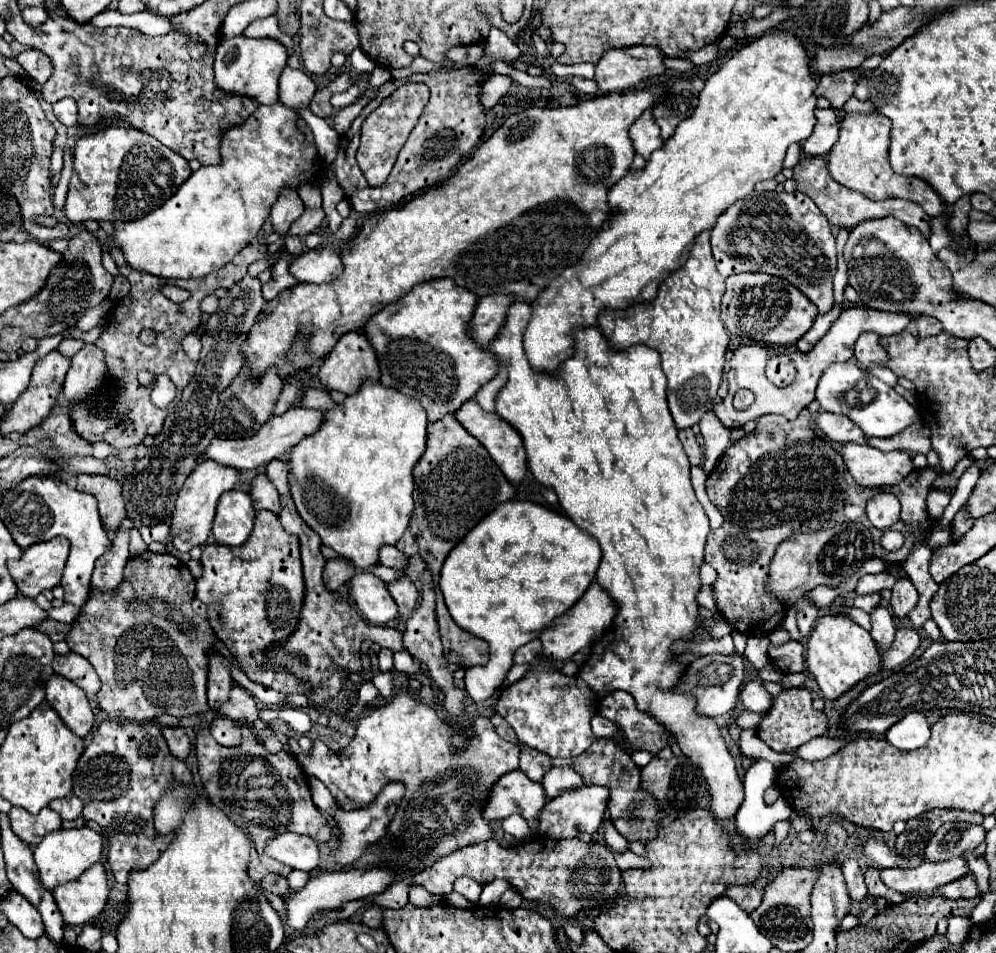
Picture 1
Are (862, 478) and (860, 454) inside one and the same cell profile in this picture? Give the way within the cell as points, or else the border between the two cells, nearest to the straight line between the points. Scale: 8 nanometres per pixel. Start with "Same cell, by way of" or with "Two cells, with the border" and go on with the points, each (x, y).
Same cell, by way of (857, 467)

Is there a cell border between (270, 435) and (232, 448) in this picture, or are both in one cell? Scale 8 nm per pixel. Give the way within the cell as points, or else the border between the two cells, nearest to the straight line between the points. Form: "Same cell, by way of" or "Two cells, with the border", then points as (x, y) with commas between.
Same cell, by way of (252, 444)

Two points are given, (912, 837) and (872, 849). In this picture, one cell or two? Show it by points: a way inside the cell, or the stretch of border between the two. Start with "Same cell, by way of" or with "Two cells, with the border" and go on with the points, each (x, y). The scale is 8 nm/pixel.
Two cells, with the border (893, 849), (893, 852), (896, 852), (898, 855), (900, 855), (900, 857), (913, 856), (920, 853)

